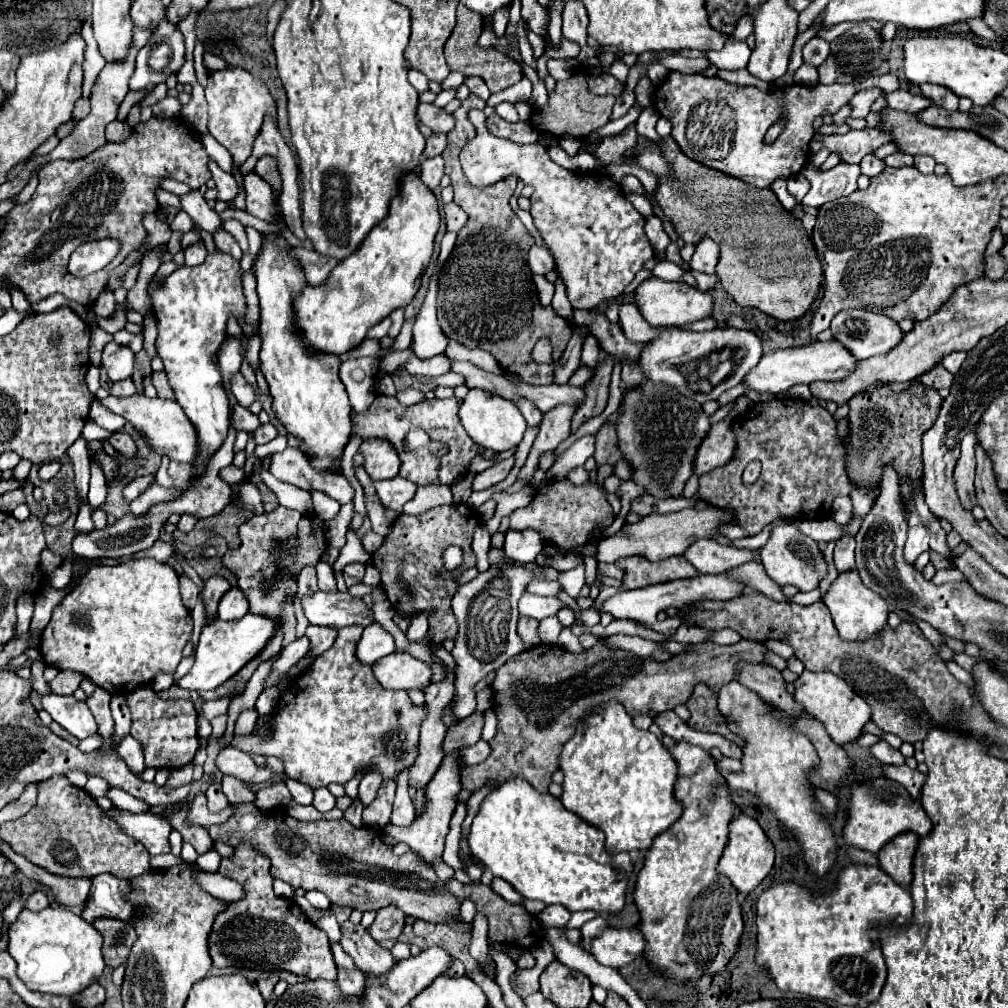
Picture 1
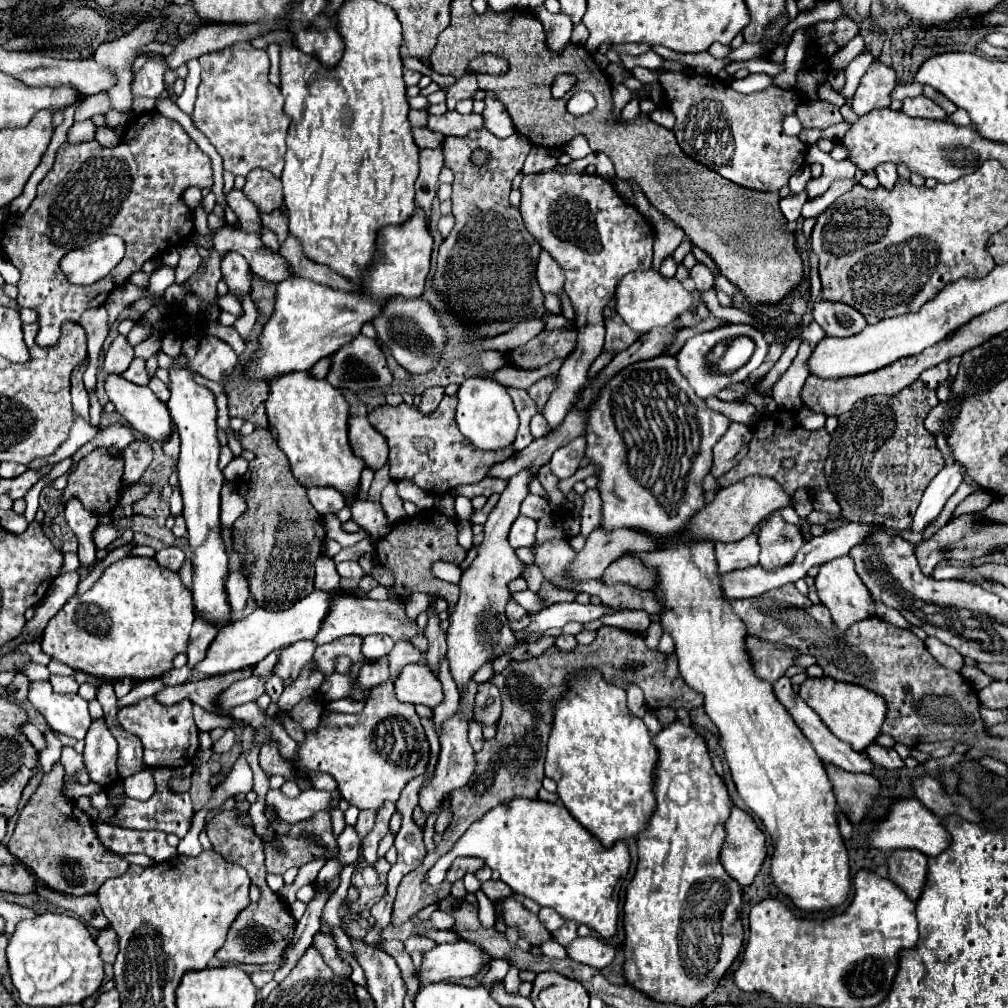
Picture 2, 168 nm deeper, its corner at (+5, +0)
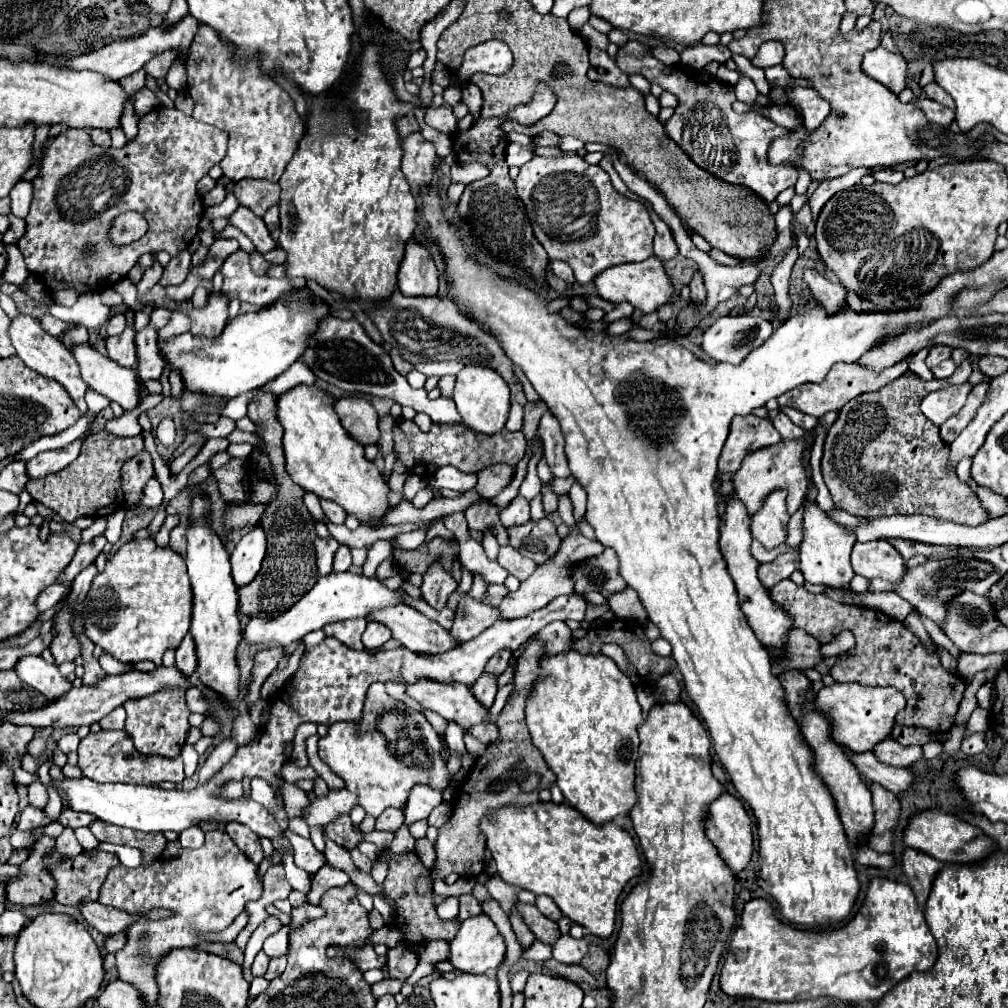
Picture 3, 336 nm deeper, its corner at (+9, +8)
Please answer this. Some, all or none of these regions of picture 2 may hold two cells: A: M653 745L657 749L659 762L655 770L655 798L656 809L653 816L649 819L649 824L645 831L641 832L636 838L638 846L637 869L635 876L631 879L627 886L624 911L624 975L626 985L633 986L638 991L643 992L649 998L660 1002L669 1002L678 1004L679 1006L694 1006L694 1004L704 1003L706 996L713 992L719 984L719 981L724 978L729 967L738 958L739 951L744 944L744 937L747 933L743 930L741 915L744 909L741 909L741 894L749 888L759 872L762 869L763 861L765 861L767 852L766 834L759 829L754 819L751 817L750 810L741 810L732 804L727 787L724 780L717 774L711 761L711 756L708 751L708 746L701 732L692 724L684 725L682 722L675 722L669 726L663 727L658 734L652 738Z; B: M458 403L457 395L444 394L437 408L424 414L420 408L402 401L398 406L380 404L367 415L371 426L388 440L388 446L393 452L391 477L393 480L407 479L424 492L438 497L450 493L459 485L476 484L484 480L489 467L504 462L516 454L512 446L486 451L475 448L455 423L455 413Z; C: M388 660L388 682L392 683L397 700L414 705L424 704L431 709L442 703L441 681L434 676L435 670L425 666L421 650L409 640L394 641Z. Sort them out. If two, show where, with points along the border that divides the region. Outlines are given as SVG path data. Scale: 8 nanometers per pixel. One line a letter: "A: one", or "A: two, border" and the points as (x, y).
A: two, border (732, 804), (724, 821), (725, 837), (719, 860), (724, 871), (743, 890)
B: one
C: two, border (423, 663), (407, 663), (391, 682)

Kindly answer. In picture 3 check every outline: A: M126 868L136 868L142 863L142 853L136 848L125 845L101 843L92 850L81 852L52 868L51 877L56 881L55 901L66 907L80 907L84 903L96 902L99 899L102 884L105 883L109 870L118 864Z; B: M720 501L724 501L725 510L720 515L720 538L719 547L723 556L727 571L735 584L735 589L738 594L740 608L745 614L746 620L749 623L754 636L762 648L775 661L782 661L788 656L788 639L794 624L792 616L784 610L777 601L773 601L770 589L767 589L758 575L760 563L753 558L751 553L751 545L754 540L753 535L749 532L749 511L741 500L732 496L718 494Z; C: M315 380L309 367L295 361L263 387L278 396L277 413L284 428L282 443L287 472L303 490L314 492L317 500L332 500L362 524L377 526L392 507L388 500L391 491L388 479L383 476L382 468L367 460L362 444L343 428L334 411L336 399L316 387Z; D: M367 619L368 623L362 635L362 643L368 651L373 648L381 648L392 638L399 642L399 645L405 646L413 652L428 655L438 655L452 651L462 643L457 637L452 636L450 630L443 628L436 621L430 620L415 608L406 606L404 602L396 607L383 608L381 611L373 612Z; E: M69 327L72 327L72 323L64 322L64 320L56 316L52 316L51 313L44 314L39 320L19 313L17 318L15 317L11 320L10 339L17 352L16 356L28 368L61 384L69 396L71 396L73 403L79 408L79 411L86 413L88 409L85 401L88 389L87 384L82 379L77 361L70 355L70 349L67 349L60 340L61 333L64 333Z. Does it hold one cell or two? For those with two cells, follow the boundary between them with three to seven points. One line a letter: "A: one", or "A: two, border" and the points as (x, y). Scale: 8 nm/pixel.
A: two, border (85, 853), (93, 854), (101, 850), (107, 851), (112, 853), (119, 862)
B: one
C: two, border (313, 385), (295, 385), (278, 397)
D: two, border (368, 621), (380, 621), (390, 631), (392, 637)
E: two, border (37, 321), (43, 328), (59, 338)

